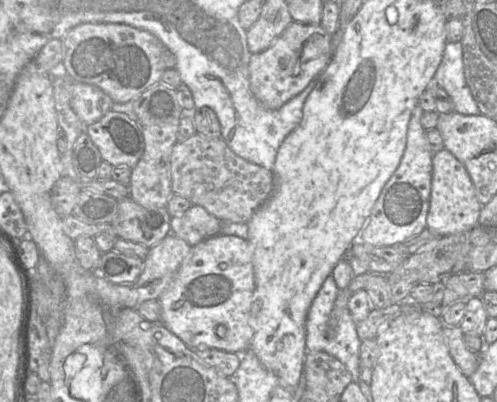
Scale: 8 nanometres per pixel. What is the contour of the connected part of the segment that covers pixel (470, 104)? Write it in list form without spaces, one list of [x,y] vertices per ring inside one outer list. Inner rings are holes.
[[[460,41],[446,43],[442,61],[434,75],[434,79],[450,96],[454,111],[463,115],[481,114],[466,83]]]

